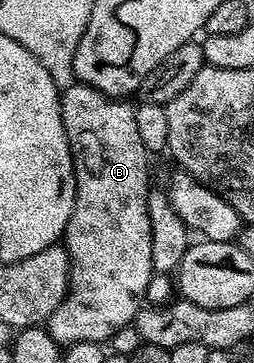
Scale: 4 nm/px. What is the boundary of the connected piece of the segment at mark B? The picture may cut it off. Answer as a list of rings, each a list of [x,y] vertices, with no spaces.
[[[75,82],[70,88],[63,88],[60,92],[62,102],[62,125],[66,131],[68,138],[68,146],[70,153],[74,159],[74,177],[76,178],[76,194],[74,195],[74,209],[70,215],[70,221],[66,223],[66,231],[64,233],[64,247],[66,253],[70,255],[70,291],[66,293],[64,302],[60,302],[60,306],[56,306],[56,310],[50,316],[48,321],[48,331],[52,334],[52,338],[60,346],[69,346],[76,342],[96,342],[102,344],[109,341],[127,326],[135,323],[135,316],[147,303],[146,291],[148,290],[148,282],[155,276],[155,270],[152,266],[152,226],[148,218],[148,198],[152,191],[150,185],[150,168],[146,165],[148,153],[144,142],[140,142],[140,130],[136,130],[136,114],[134,113],[135,105],[127,102],[122,98],[106,96],[100,90],[96,90],[92,86],[81,82]]]

